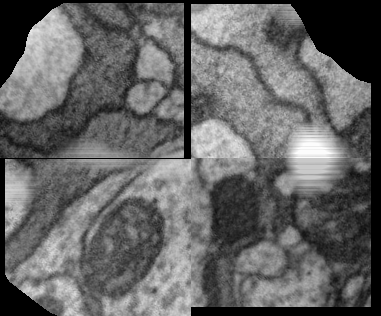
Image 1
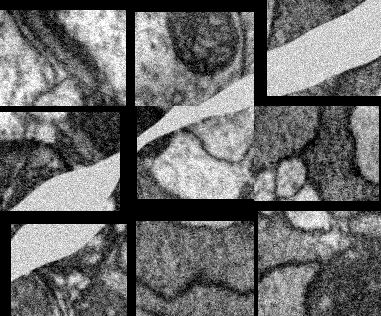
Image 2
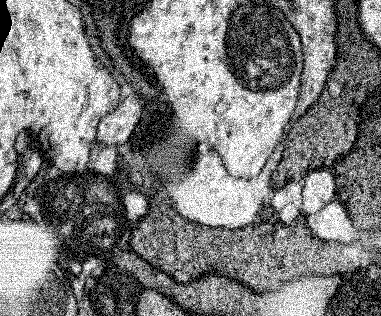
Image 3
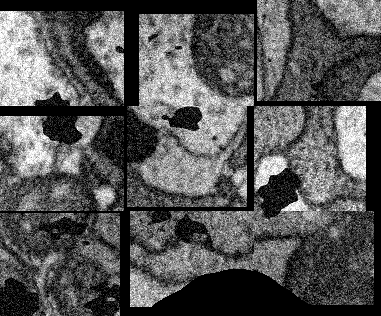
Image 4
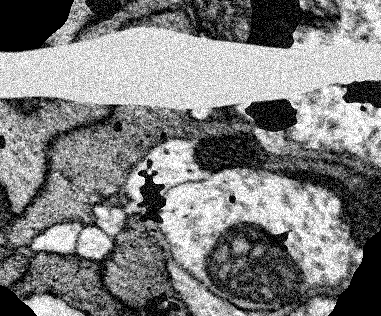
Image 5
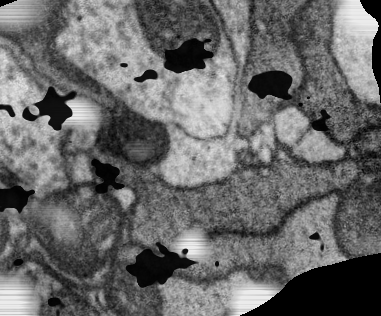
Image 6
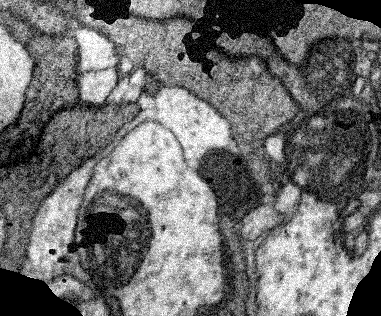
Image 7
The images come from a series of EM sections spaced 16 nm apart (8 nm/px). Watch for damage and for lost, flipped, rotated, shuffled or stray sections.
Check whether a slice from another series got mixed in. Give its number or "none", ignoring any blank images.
none

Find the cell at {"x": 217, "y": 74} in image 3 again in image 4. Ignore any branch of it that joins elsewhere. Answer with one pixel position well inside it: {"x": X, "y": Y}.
{"x": 202, "y": 70}

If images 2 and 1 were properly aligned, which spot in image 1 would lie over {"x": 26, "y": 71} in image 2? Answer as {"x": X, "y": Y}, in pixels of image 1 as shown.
{"x": 263, "y": 301}

